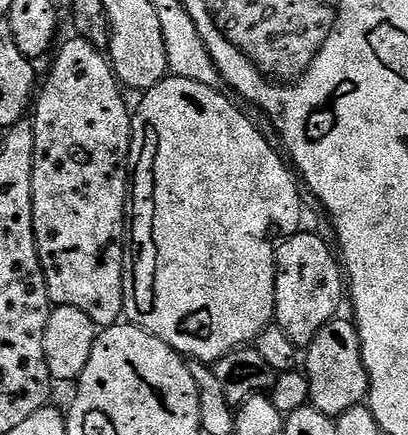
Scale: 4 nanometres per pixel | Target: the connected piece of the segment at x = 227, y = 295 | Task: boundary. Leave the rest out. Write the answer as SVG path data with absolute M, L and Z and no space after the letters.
M168 75L161 83L146 90L140 96L143 98L140 99L139 106L134 106L131 118L131 148L135 158L133 180L129 185L129 264L123 275L123 311L126 320L132 325L138 325L146 333L152 333L154 337L160 337L169 347L183 354L184 358L208 363L219 361L234 349L250 346L259 338L261 331L265 331L265 327L274 322L276 243L279 240L294 237L300 232L302 225L299 224L303 221L304 197L296 174L289 168L280 150L278 148L275 150L267 142L266 135L234 105L236 102L226 92L223 92L224 94L219 92L223 91L205 87L205 83L193 83L193 79L181 79Z

